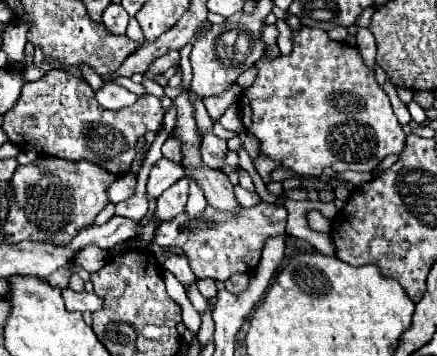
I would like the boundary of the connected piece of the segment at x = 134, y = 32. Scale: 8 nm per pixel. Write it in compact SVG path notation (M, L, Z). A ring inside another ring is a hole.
M130 17L130 23L128 23L128 31L126 31L126 35L138 45L136 49L140 49L140 47L146 43L144 33L142 33L142 29L140 29L140 25L138 25L138 21L136 21L134 17Z

